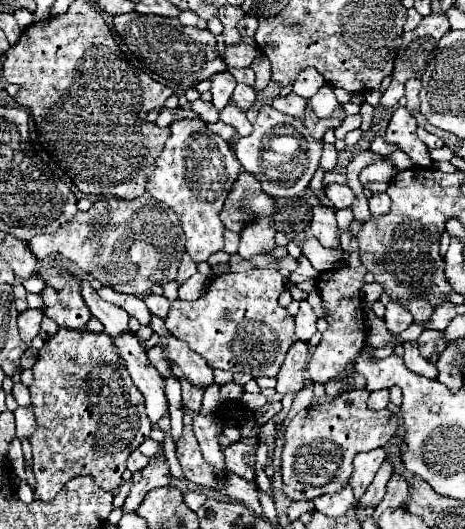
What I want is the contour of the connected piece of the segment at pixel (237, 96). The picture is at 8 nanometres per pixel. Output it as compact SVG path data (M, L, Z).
M239 83L231 95L231 101L241 109L241 111L249 111L255 103L255 91L245 85L245 83Z

